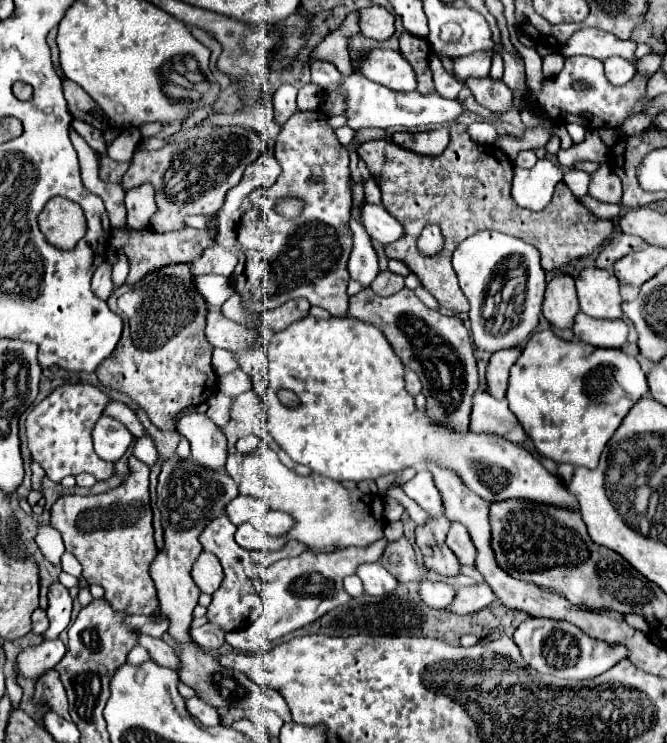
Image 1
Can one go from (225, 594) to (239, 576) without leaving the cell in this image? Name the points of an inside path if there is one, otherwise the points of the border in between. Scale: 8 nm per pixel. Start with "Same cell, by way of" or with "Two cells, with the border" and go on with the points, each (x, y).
Same cell, by way of (228, 596), (238, 584)

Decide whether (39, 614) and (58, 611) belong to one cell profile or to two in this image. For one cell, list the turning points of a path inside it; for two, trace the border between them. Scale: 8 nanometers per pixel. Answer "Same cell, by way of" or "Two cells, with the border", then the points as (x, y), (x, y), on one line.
Two cells, with the border (41, 635), (48, 628), (48, 616), (46, 615), (46, 610)

